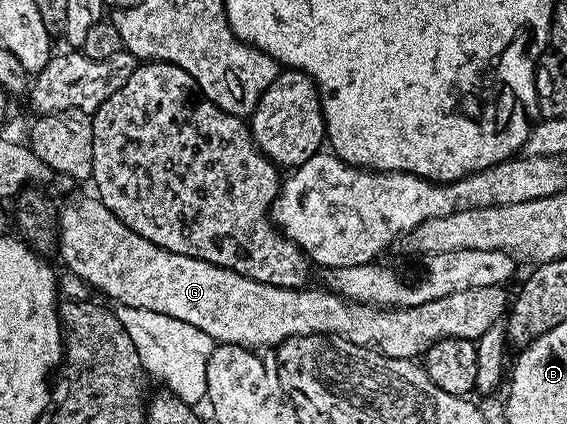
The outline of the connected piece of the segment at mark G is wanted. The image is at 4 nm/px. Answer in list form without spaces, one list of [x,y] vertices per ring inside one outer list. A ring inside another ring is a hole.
[[[96,197],[73,199],[65,208],[60,208],[55,220],[55,247],[58,252],[61,250],[61,259],[70,276],[82,279],[90,288],[98,287],[107,298],[114,299],[114,304],[163,313],[167,317],[175,317],[175,321],[187,321],[187,325],[203,329],[203,333],[218,344],[234,343],[250,349],[273,349],[286,339],[300,335],[328,335],[368,347],[387,357],[416,360],[440,339],[478,340],[507,311],[504,286],[467,289],[463,293],[451,293],[451,297],[439,297],[439,301],[427,301],[427,305],[386,309],[370,303],[351,303],[328,289],[309,291],[260,283],[226,267],[216,267],[202,259],[156,247],[151,241],[139,237],[139,233],[127,229],[127,225],[123,225],[123,221],[119,221],[119,217],[115,217],[115,213],[111,213],[111,209],[104,207]]]

